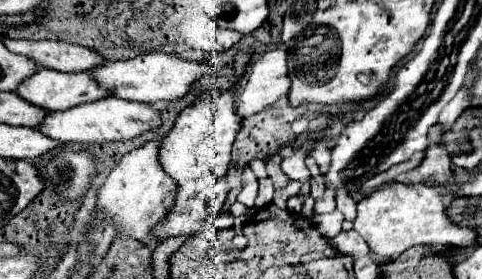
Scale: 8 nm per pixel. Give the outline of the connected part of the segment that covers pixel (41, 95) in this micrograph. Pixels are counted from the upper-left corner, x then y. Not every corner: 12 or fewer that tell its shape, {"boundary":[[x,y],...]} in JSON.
{"boundary":[[50,68],[16,94],[46,110],[68,110],[110,96],[90,72]]}

